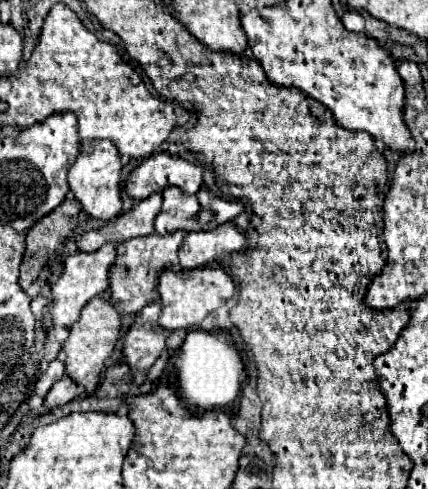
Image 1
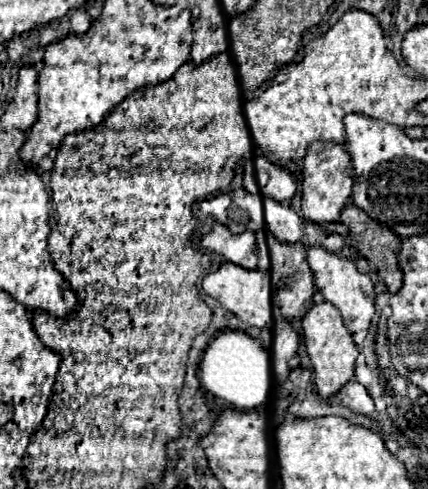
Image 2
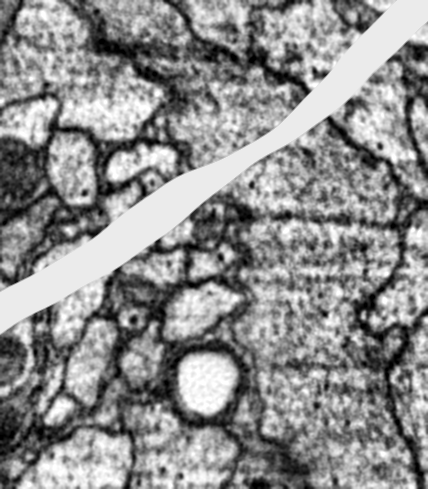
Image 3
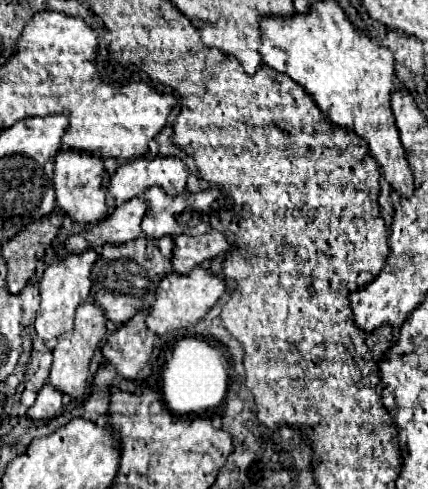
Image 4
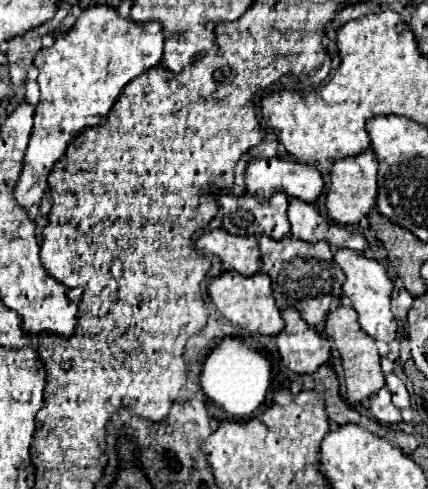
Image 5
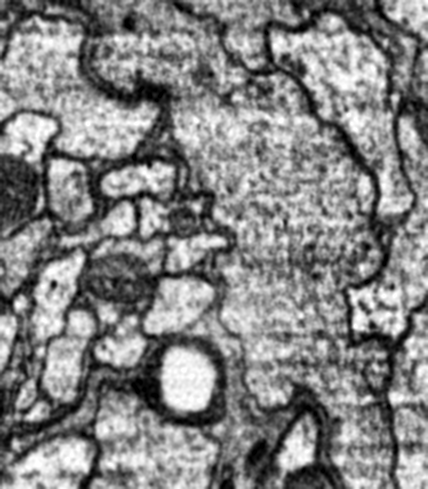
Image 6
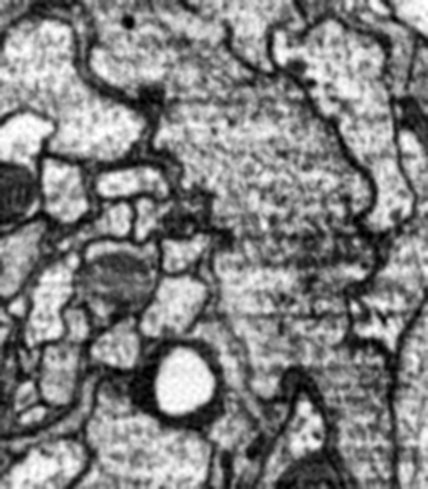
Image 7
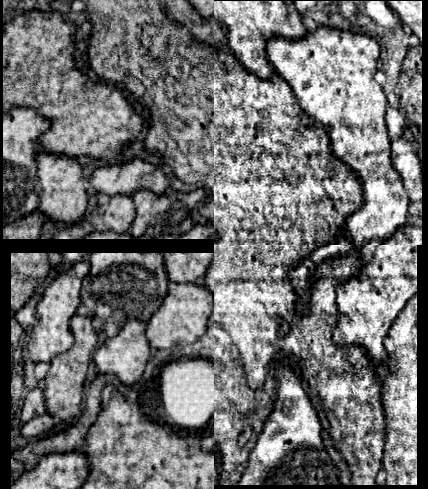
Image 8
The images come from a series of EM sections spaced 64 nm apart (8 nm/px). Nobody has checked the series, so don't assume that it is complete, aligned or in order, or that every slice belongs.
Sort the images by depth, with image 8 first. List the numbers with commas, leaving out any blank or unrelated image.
8, 7, 6, 5, 4, 3, 2, 1

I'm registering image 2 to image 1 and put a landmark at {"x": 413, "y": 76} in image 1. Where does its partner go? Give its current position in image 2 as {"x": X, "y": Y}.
{"x": 21, "y": 75}

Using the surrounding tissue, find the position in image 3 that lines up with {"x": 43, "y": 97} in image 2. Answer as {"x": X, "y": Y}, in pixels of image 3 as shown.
{"x": 408, "y": 118}

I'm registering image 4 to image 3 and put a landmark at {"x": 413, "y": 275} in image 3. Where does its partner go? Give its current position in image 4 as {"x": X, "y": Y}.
{"x": 404, "y": 263}

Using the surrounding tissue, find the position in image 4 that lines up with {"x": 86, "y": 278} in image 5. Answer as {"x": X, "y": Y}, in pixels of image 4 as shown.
{"x": 341, "y": 278}

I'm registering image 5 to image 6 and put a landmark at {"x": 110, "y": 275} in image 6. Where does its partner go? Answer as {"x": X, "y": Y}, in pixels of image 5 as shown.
{"x": 317, "y": 275}

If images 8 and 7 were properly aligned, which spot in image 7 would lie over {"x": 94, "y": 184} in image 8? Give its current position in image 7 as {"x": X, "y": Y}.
{"x": 92, "y": 190}

